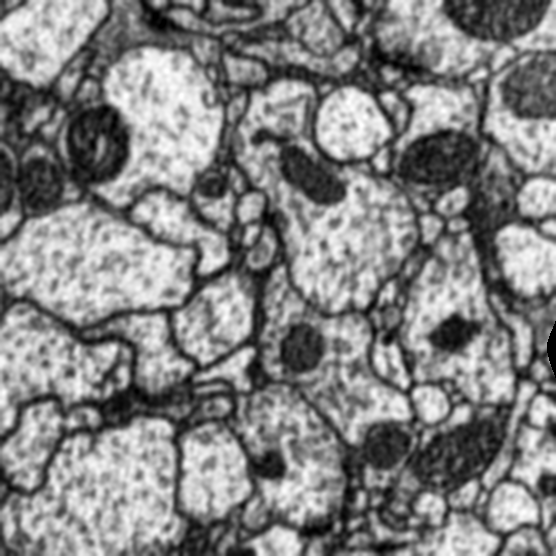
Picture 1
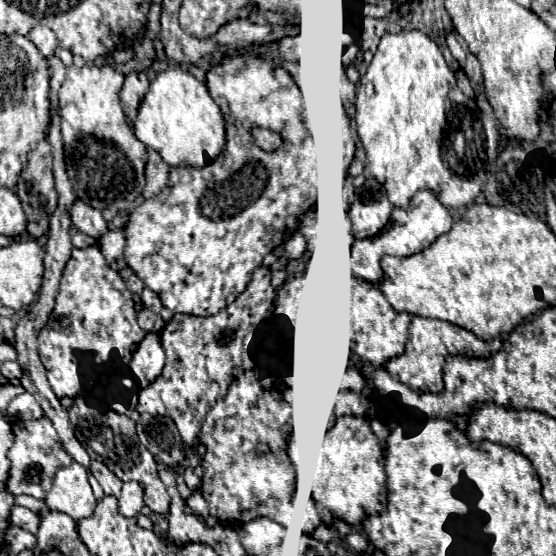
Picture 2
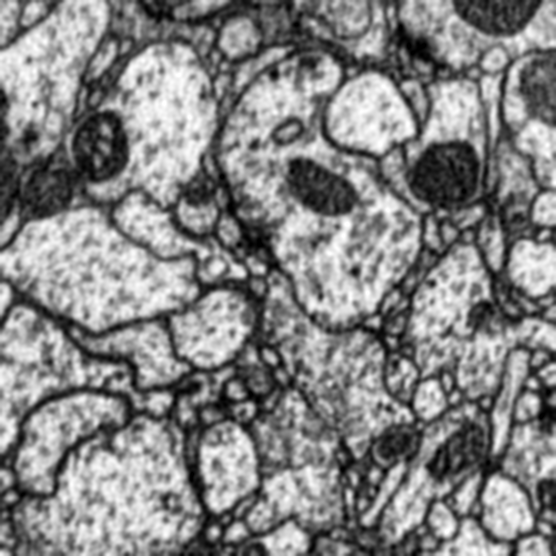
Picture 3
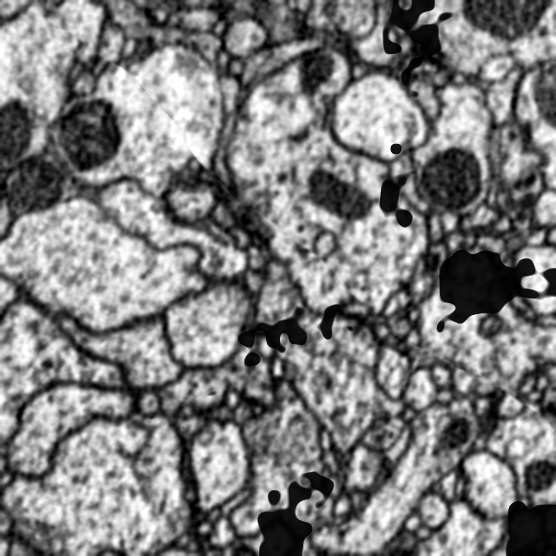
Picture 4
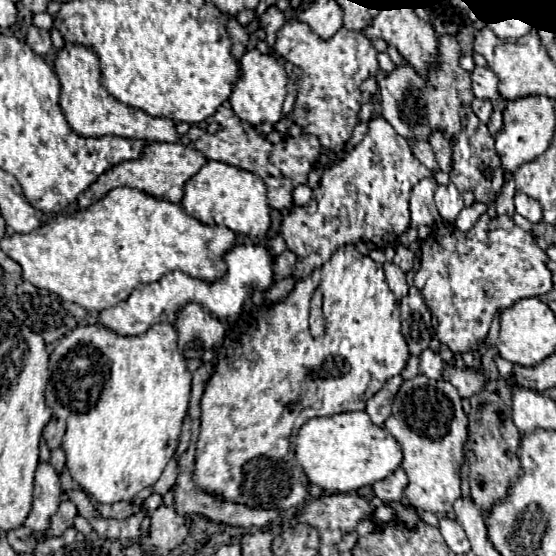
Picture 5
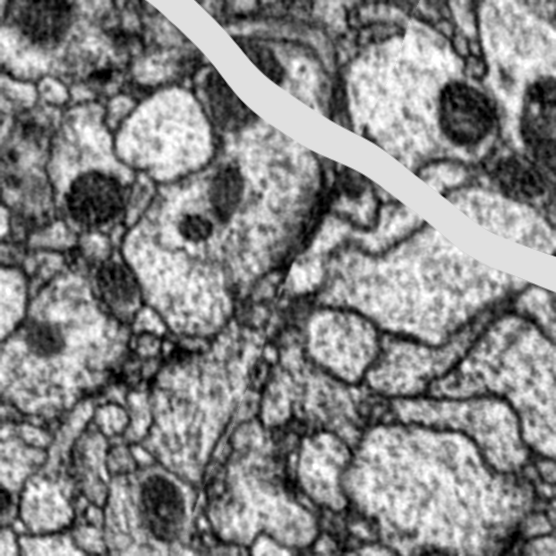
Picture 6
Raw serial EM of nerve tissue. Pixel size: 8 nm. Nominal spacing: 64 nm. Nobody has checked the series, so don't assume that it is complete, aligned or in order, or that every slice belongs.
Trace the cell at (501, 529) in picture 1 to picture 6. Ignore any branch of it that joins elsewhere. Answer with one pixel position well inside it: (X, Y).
(49, 502)

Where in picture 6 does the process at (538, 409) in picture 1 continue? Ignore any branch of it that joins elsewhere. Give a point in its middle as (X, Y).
(39, 438)

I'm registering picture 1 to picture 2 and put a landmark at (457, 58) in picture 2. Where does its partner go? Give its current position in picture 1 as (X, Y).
(92, 66)

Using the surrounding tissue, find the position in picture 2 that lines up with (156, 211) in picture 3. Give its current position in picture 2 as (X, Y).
(410, 210)

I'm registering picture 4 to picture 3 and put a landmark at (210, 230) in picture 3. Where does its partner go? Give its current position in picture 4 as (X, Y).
(206, 218)

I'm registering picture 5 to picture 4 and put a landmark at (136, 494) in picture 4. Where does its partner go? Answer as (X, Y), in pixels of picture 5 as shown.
(182, 53)

